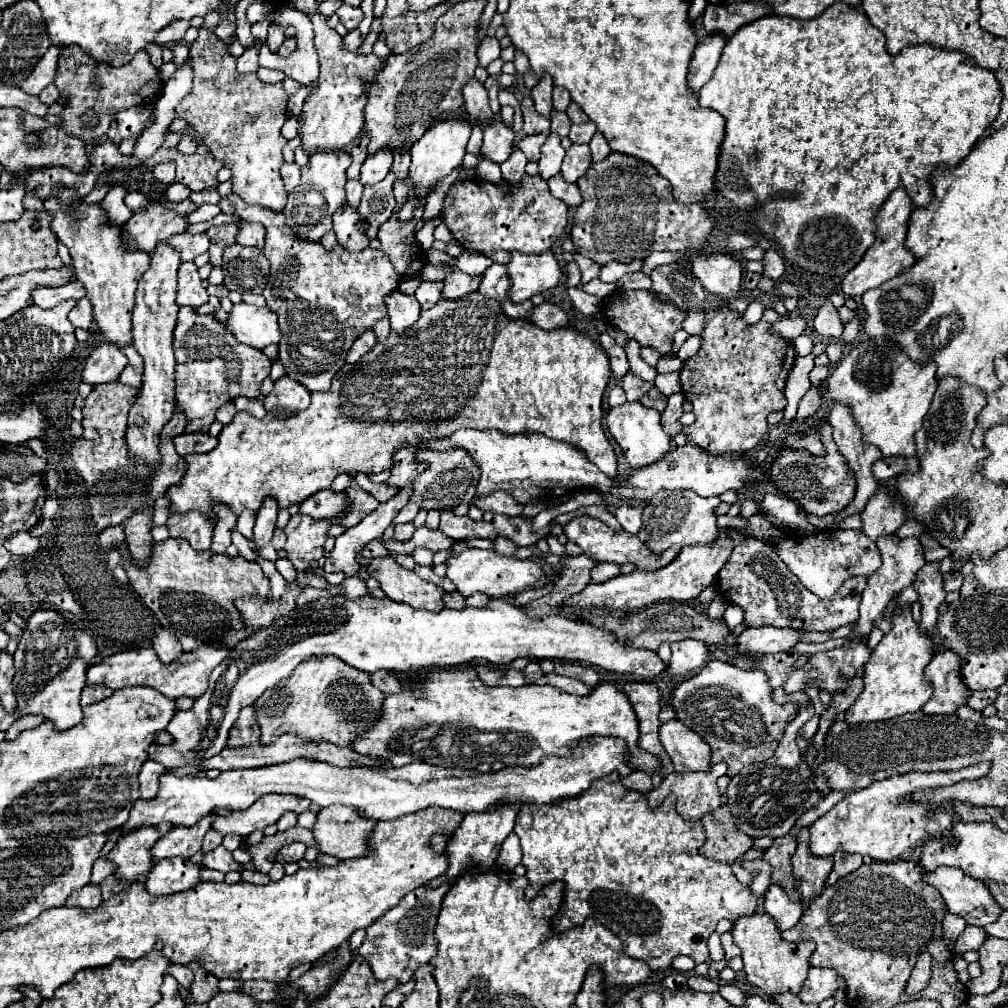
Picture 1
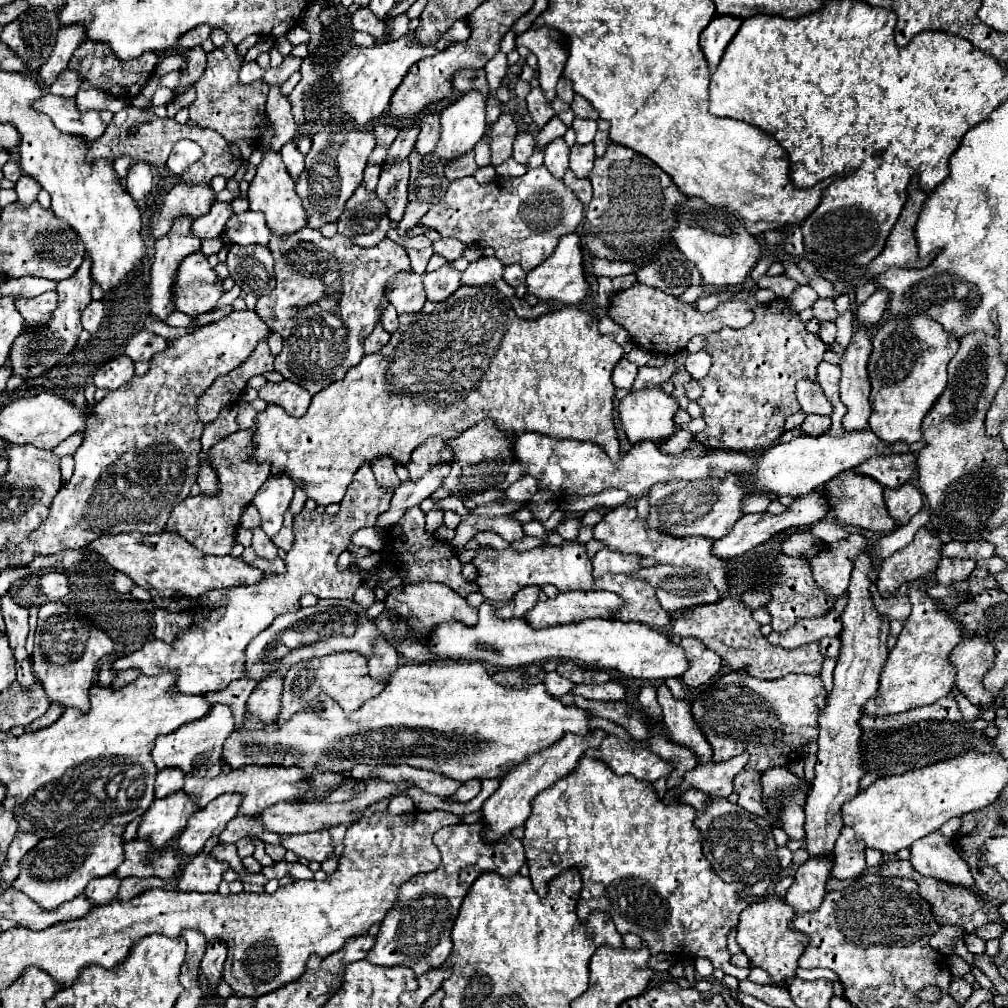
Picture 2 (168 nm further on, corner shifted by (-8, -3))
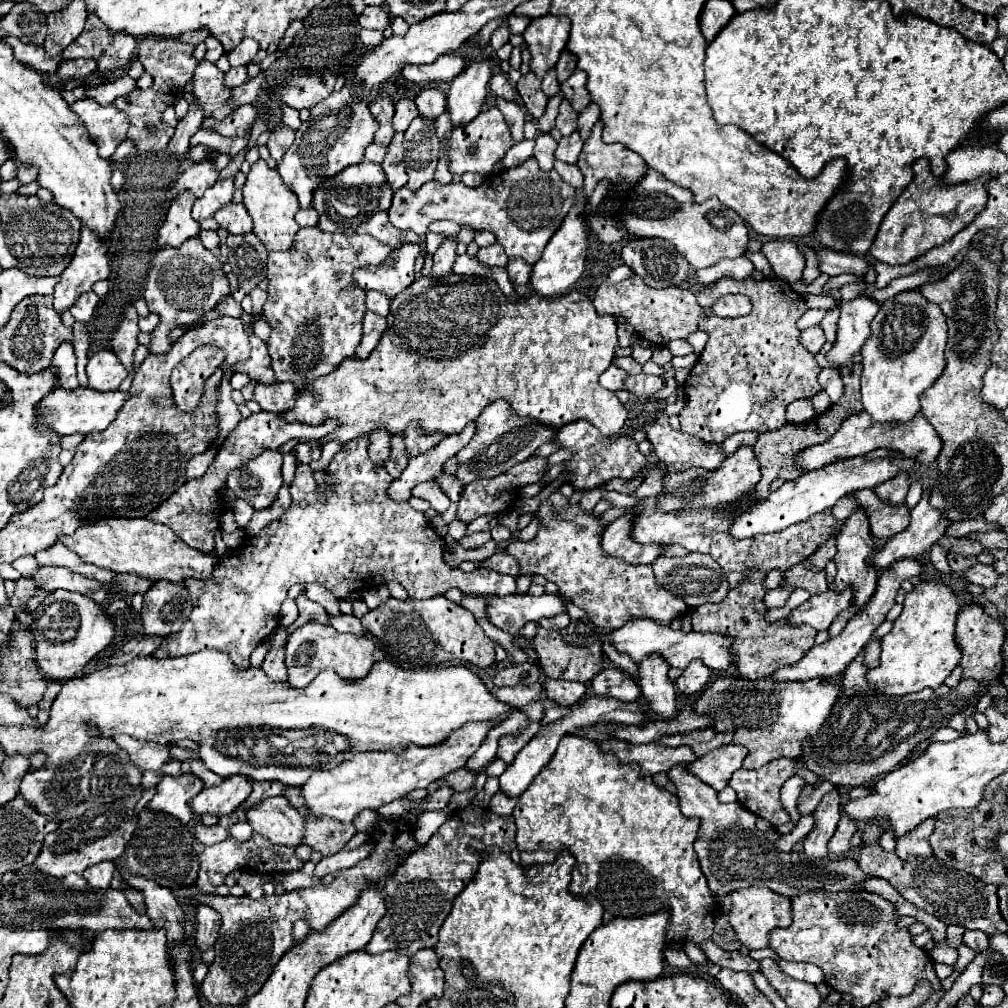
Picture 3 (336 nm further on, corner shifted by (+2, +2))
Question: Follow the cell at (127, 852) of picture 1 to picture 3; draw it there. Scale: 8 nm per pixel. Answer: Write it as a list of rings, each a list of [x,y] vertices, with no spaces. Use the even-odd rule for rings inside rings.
[[[184,773],[180,777],[164,777],[158,783],[158,791],[148,807],[154,811],[166,811],[176,819],[182,819],[182,823],[188,823],[192,819],[192,809],[188,803],[202,787],[202,779],[192,773]]]

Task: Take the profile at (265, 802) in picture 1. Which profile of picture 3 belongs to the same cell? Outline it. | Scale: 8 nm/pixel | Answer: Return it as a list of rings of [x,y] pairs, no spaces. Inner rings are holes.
[[[466,723],[460,727],[460,731],[452,731],[452,735],[448,735],[448,739],[436,747],[408,745],[402,753],[360,753],[348,761],[342,761],[330,771],[314,771],[302,787],[310,813],[316,817],[328,815],[332,819],[348,823],[364,809],[376,811],[398,797],[406,797],[418,787],[428,787],[432,781],[442,779],[456,769],[462,769],[486,739],[488,727],[492,727],[492,723]]]

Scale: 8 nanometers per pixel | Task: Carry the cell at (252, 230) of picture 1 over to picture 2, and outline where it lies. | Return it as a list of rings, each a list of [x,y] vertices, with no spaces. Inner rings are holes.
[[[254,210],[232,214],[226,224],[226,234],[232,244],[240,244],[240,246],[250,246],[250,244],[266,246],[270,240],[270,228],[266,226],[262,212],[254,212]]]

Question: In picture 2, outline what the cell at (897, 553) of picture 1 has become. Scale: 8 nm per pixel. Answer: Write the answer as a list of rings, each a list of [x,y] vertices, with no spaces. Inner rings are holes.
[[[920,528],[908,546],[882,562],[876,580],[880,596],[890,598],[902,584],[932,574],[940,560],[940,546],[942,542],[932,532]]]

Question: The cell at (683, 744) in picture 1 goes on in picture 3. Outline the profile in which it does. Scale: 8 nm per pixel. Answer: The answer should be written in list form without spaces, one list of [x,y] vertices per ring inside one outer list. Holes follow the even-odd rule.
[[[650,655],[644,663],[638,663],[638,683],[650,711],[662,719],[676,717],[676,689],[668,679],[670,665],[662,655]]]

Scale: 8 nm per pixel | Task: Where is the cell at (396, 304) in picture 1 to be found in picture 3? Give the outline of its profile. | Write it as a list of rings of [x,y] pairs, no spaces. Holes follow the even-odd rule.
[[[404,243],[404,247],[392,249],[388,259],[378,267],[364,267],[354,271],[356,287],[364,291],[380,291],[390,299],[404,291],[414,281],[414,261],[420,247],[414,243]]]

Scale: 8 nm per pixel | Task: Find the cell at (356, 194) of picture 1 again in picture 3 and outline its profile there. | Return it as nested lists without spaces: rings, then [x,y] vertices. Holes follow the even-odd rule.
[[[372,143],[368,149],[366,149],[366,159],[368,161],[374,161],[374,163],[382,163],[384,161],[384,155],[386,155],[386,147],[380,147],[380,145],[376,145],[376,143]]]

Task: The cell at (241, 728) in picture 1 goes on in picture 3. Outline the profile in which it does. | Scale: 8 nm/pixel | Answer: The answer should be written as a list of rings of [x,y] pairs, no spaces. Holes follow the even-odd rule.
[[[276,647],[272,651],[268,651],[262,669],[266,671],[266,675],[272,681],[284,681],[286,679],[286,665],[284,665],[284,647]]]

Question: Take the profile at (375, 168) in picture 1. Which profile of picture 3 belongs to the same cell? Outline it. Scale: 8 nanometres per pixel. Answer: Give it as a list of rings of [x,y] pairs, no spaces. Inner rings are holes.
[[[402,97],[396,101],[396,115],[394,115],[394,131],[406,131],[408,123],[418,115],[416,103],[412,97]]]

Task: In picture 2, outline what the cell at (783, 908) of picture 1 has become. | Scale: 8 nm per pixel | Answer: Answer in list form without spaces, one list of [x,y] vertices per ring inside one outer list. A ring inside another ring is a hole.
[[[826,856],[820,858],[808,858],[802,868],[794,874],[794,884],[788,888],[784,902],[794,908],[796,914],[800,912],[812,912],[820,906],[824,898],[824,886],[830,878],[832,860]]]

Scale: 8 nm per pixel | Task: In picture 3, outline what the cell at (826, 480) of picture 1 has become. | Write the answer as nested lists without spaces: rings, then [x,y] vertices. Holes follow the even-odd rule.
[[[860,489],[860,491],[850,493],[850,495],[856,497],[858,505],[864,507],[864,511],[868,513],[870,531],[874,537],[890,539],[908,527],[910,511],[904,503],[902,505],[884,503],[874,495],[872,489]]]

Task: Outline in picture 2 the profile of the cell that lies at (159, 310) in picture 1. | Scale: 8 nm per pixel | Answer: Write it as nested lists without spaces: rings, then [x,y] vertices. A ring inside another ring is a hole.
[[[186,216],[176,218],[170,232],[156,242],[156,254],[154,254],[154,262],[150,270],[150,316],[160,322],[166,322],[166,318],[176,310],[174,276],[178,274],[178,264],[184,260],[184,256],[200,250],[200,240],[196,240],[190,234],[190,226],[192,226],[192,218],[186,218]]]

